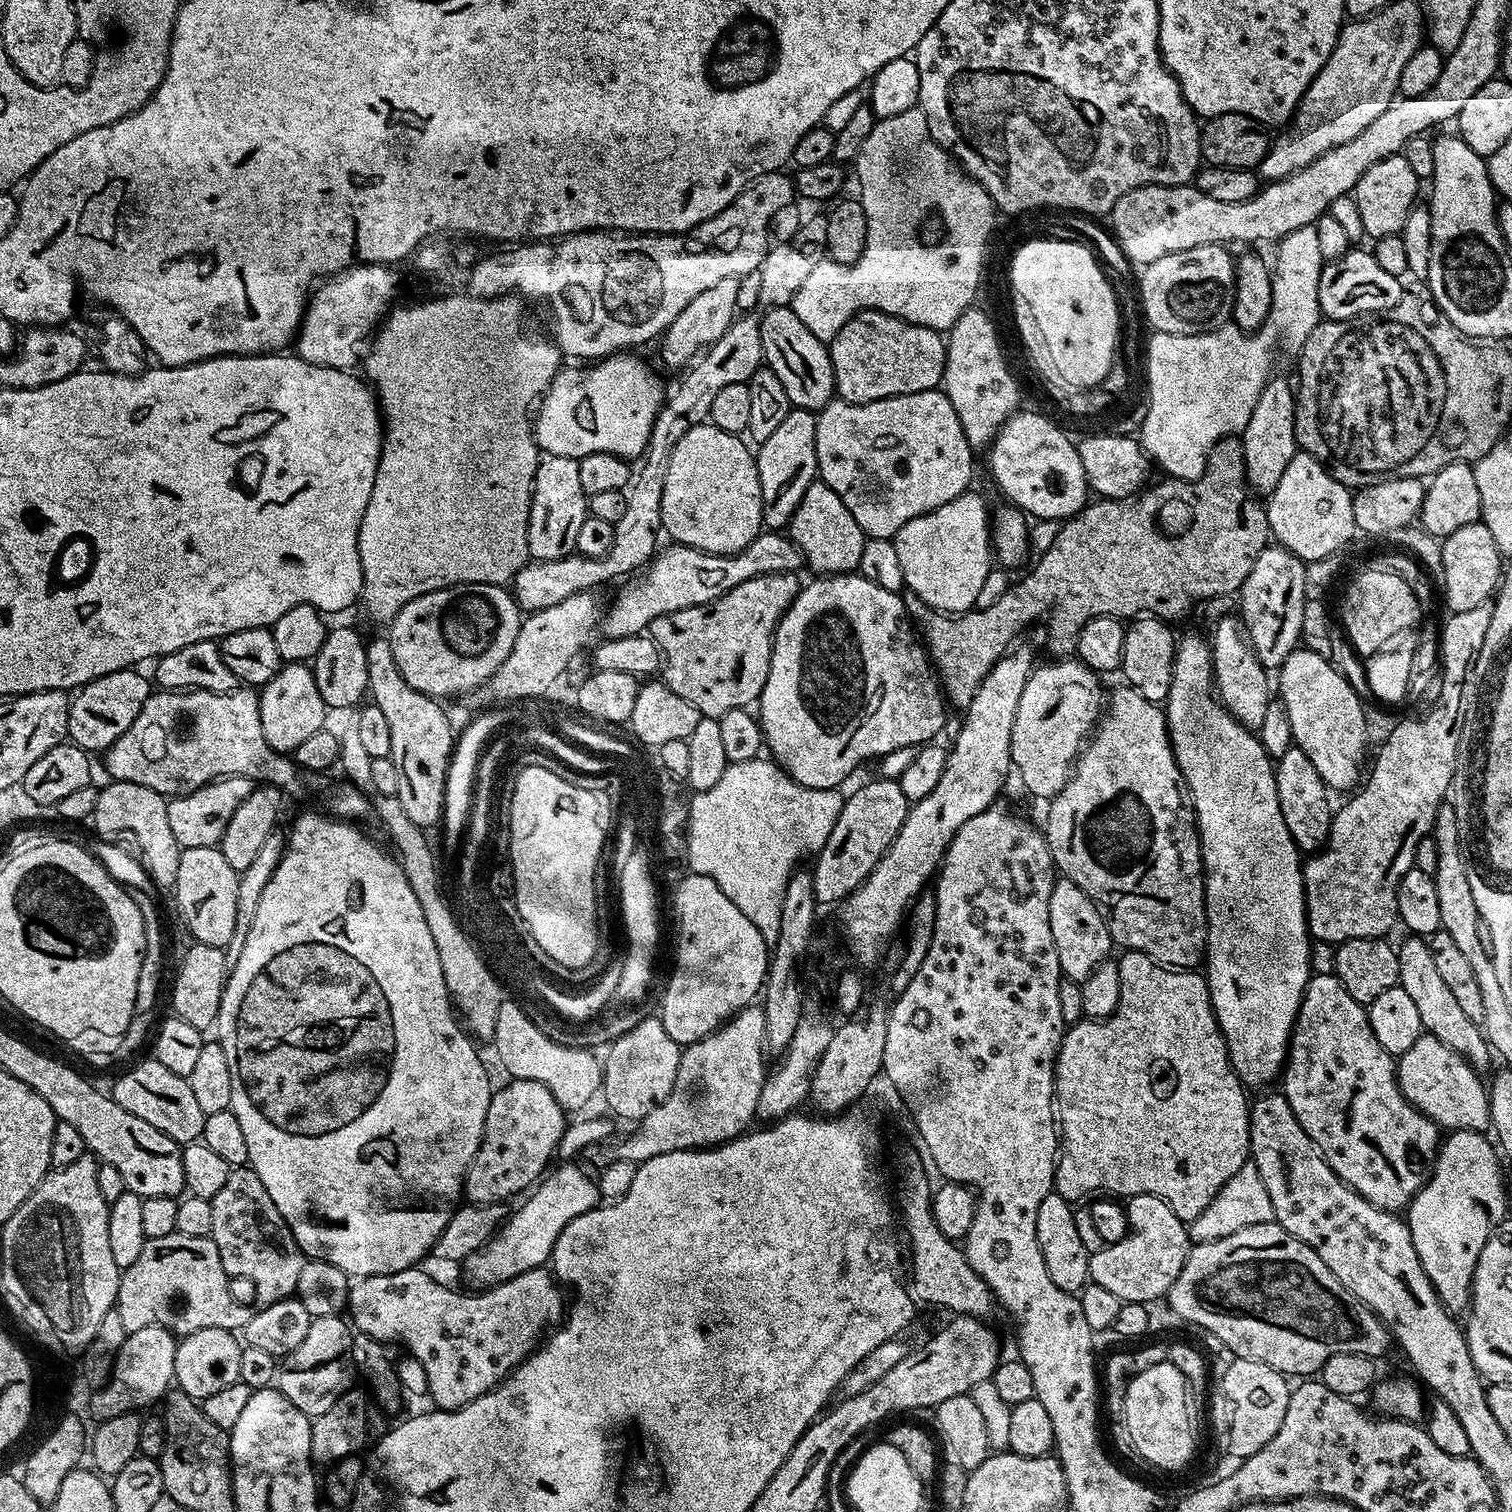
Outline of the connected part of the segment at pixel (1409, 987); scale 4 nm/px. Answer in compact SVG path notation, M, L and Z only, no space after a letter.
M1408 939L1412 940L1406 941L1398 948L1400 954L1400 982L1398 986L1402 990L1406 990L1406 994L1410 994L1410 999L1414 1001L1421 1029L1427 1035L1446 1042L1446 1046L1450 1046L1458 1055L1463 1056L1473 1068L1484 1070L1488 1064L1488 1056L1490 1057L1490 1045L1481 1025L1470 1022L1470 1018L1466 1018L1466 1014L1462 1014L1458 1002L1446 987L1445 980L1439 976L1437 968L1434 967L1434 958L1428 949L1427 939Z

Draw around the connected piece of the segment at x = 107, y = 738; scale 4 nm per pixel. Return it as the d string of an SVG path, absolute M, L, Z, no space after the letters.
M123 668L121 672L92 680L71 697L67 739L89 754L103 753L111 744L118 742L126 730L130 730L130 722L138 718L149 695L148 680L140 670Z

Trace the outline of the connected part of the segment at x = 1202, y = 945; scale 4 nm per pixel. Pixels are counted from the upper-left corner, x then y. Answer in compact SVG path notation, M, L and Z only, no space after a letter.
M1121 686L1116 688L1106 700L1106 711L1101 715L1086 747L1081 751L1075 765L1074 774L1068 780L1068 785L1051 797L1048 808L1048 828L1046 835L1052 861L1062 873L1063 879L1072 880L1088 897L1095 900L1097 905L1106 913L1108 933L1121 949L1130 952L1141 952L1151 960L1157 960L1177 970L1192 970L1196 963L1203 961L1208 946L1208 919L1204 909L1204 862L1200 859L1200 830L1196 826L1196 811L1188 793L1182 770L1176 764L1176 755L1172 749L1172 740L1168 737L1168 718L1161 705L1142 698L1132 688Z

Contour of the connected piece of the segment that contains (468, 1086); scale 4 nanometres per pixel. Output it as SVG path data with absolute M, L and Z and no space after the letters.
M321 812L302 813L293 822L292 832L290 830L287 833L287 848L284 850L284 856L281 858L277 869L274 870L273 877L266 883L264 892L262 892L262 898L258 903L258 914L255 915L253 925L250 926L250 932L246 937L241 956L236 964L231 965L228 974L228 985L224 987L222 1006L218 1010L218 1018L214 1028L215 1031L220 1031L218 1039L221 1046L226 1050L226 1062L230 1062L230 1090L232 1091L232 1107L230 1110L236 1115L238 1123L242 1126L242 1134L246 1134L248 1164L261 1178L262 1186L266 1186L266 1191L270 1194L270 1202L274 1202L279 1213L282 1214L282 1218L289 1224L289 1228L305 1257L330 1262L334 1266L338 1266L338 1270L349 1273L356 1278L385 1276L386 1274L398 1274L407 1268L417 1267L421 1263L420 1259L431 1253L433 1243L440 1237L442 1230L446 1230L446 1222L450 1222L452 1213L456 1211L462 1200L464 1173L468 1171L470 1162L482 1142L486 1110L490 1106L494 1084L488 1081L488 1072L484 1069L484 1064L480 1061L475 1046L471 1044L473 1041L466 1035L465 1029L461 1027L454 1015L454 1005L449 997L448 987L442 974L442 962L438 962L438 946L434 946L434 938L430 938L430 926L426 926L422 906L418 906L418 898L414 894L414 890L410 888L410 882L406 878L406 874L391 855L388 857L360 829L363 827L357 826L347 819L337 818L335 815Z

